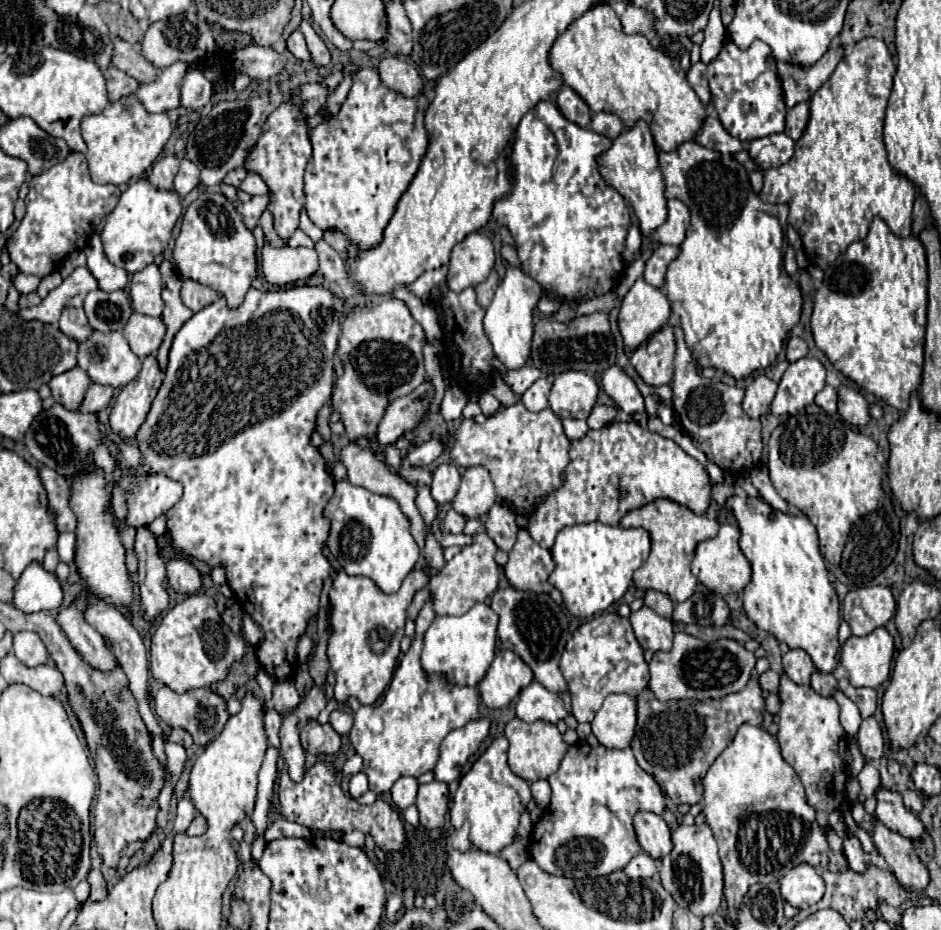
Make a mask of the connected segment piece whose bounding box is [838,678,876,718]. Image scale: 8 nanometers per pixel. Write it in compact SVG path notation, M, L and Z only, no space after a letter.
M848 678L838 680L838 688L860 708L862 718L868 718L876 710L876 690L874 688L854 688Z

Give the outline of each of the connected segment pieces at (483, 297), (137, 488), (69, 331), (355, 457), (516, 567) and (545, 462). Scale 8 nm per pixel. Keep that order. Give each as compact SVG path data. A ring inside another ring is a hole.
M492 270L492 272L490 272L490 276L488 276L488 280L476 286L476 294L478 294L478 304L480 304L482 308L486 308L486 306L488 306L490 302L492 302L492 294L494 294L494 290L496 290L498 282L500 282L500 278L498 278L496 270Z
M124 468L120 486L128 498L128 524L146 526L154 518L166 514L180 498L182 486L162 474L138 476L134 468Z
M82 308L64 310L60 316L60 330L68 338L74 338L78 342L82 342L84 338L88 338L88 334L92 334L92 328L88 326L88 318Z
M350 442L350 444L342 450L340 460L344 462L344 466L346 466L346 470L348 470L348 480L350 480L352 484L364 486L366 490L372 490L372 492L376 492L376 494L388 494L388 496L392 496L392 498L400 504L402 514L404 514L404 516L408 518L408 522L410 522L410 532L412 532L416 544L418 544L420 548L424 548L426 524L424 524L424 518L420 516L420 510L416 508L416 502L414 502L414 500L416 500L416 488L414 488L410 482L406 482L402 476L390 472L388 466L386 466L370 448L358 446L356 442Z
M520 528L516 544L508 554L504 574L512 588L530 590L536 594L548 594L552 586L548 584L548 574L554 570L554 560L550 550L538 546L528 530Z
M516 402L500 414L486 418L484 424L478 424L472 418L462 420L454 432L450 456L452 462L462 468L474 464L488 468L498 500L530 516L538 498L562 486L562 472L568 464L568 446L570 442L562 430L562 420L550 408L536 414L526 410L522 402Z

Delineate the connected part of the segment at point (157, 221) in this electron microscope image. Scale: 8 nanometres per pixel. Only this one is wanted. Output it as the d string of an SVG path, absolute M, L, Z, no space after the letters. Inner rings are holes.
M146 178L132 182L122 192L120 202L108 214L106 224L100 232L100 240L104 246L106 258L114 266L120 266L130 274L144 270L144 266L152 264L154 256L162 254L162 250L168 244L170 232L180 216L182 216L180 196L174 190L168 190L168 192L156 190Z

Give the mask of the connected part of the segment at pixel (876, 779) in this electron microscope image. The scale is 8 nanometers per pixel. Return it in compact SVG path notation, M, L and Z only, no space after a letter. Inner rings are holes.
M864 764L862 772L860 772L860 786L862 786L862 790L860 790L858 802L864 804L864 800L872 796L876 786L880 786L880 774L872 764Z

